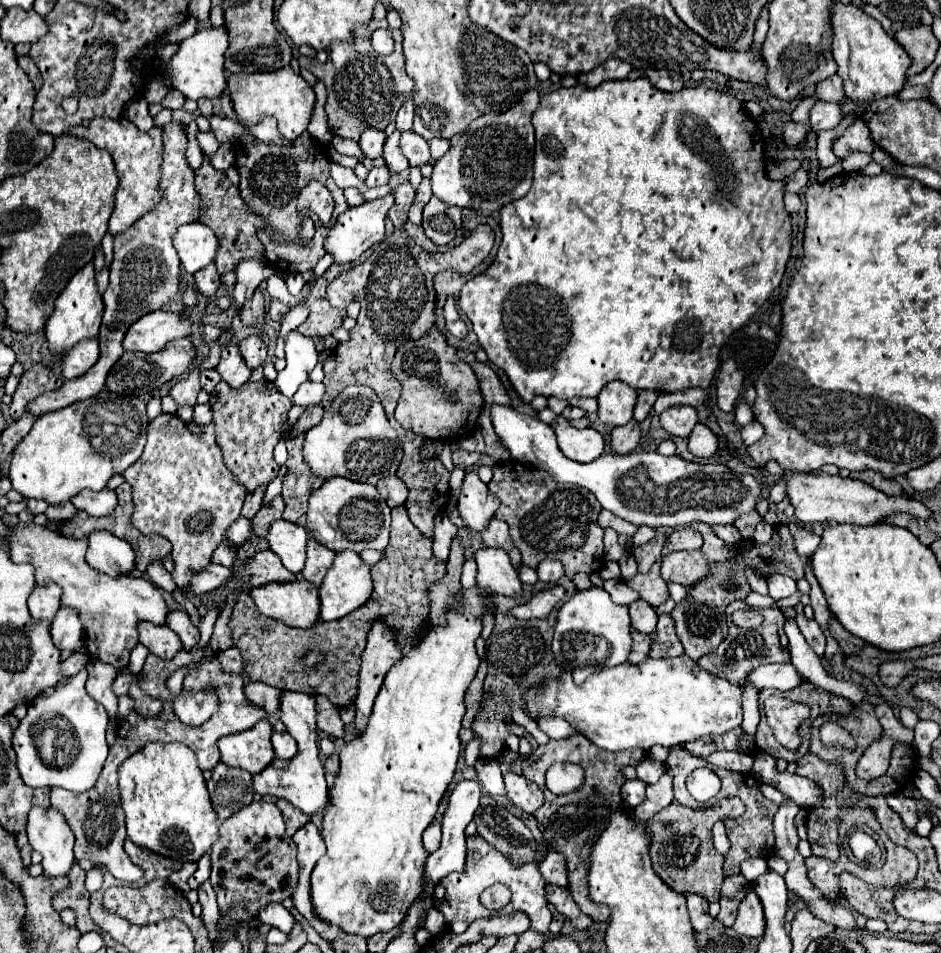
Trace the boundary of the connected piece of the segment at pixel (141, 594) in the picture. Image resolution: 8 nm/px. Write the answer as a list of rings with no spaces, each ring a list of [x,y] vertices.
[[[22,510],[18,514],[18,524],[10,532],[10,556],[14,562],[30,562],[36,568],[38,584],[46,584],[44,578],[56,582],[62,588],[62,606],[78,610],[80,622],[86,632],[88,654],[96,660],[108,662],[114,668],[128,664],[130,650],[138,644],[136,622],[150,618],[150,614],[160,614],[160,624],[166,622],[168,606],[160,590],[142,576],[120,574],[108,576],[86,564],[86,540],[72,540],[46,526],[34,526],[32,514]]]

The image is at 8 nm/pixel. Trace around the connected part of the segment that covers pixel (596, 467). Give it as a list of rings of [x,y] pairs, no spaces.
[[[492,406],[490,416],[496,434],[514,460],[546,470],[556,482],[588,488],[602,508],[636,526],[676,528],[692,522],[734,524],[742,514],[756,512],[756,502],[764,498],[760,480],[752,474],[734,472],[726,464],[698,464],[676,454],[662,456],[656,452],[604,454],[588,464],[580,464],[568,460],[560,452],[554,430],[538,418],[520,414],[506,406]]]

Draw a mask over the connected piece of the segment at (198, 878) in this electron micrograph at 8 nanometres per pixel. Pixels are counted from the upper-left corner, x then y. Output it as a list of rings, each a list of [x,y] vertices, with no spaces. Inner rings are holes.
[[[204,854],[198,860],[198,870],[188,878],[188,886],[190,888],[198,888],[208,876],[210,876],[210,860],[208,860],[208,854]]]

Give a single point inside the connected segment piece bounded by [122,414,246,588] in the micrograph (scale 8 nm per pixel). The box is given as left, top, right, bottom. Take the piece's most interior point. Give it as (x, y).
(181, 489)

